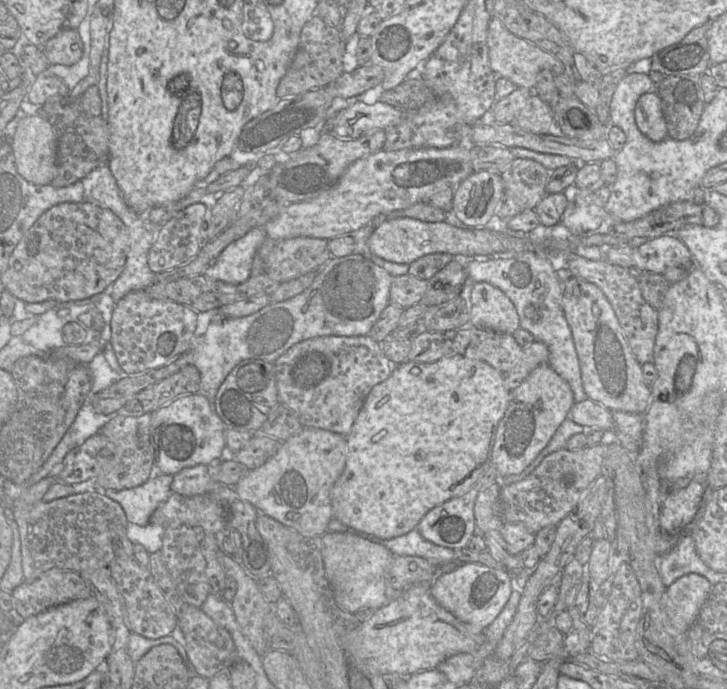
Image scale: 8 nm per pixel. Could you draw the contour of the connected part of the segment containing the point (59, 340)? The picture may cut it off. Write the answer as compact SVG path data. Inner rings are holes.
M50 309L36 316L35 323L22 335L29 345L43 352L58 350L66 345L63 338L63 326L67 323L57 313L63 309Z

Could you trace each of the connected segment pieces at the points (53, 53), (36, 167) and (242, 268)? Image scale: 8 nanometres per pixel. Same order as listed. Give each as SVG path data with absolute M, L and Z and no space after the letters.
M74 29L60 31L41 49L50 64L74 65L83 55L82 40Z
M41 114L14 121L8 136L17 172L35 185L48 185L57 174L57 138L50 122Z
M262 227L251 229L246 235L230 243L203 275L234 285L244 283L252 275L253 258L266 237Z

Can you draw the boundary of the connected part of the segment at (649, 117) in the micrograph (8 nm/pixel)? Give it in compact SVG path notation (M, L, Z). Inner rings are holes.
M656 91L638 99L634 115L638 129L650 140L660 142L668 137L661 99Z

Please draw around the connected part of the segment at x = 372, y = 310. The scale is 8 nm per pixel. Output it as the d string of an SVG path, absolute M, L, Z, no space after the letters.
M352 253L347 256L343 256L340 258L331 258L329 261L327 261L324 266L322 266L318 270L318 274L312 284L302 293L288 299L285 301L272 303L263 309L259 310L258 312L241 317L236 319L225 319L224 316L219 312L218 309L210 310L210 316L211 316L211 323L208 326L208 329L206 333L199 337L198 339L195 339L195 336L193 338L193 344L191 348L185 352L183 355L187 356L187 363L188 365L194 365L199 373L200 373L200 387L197 393L201 394L202 396L206 397L210 404L213 405L215 401L216 394L218 392L218 389L226 379L226 377L229 375L229 373L242 361L249 360L249 359L260 359L267 362L273 362L277 360L283 353L285 353L290 347L293 345L307 340L311 338L316 337L323 337L323 336L365 336L368 335L369 331L373 327L373 325L378 320L380 314L382 311L390 304L390 288L391 283L393 280L393 276L391 276L384 268L376 265L371 260L365 258L364 256Z

